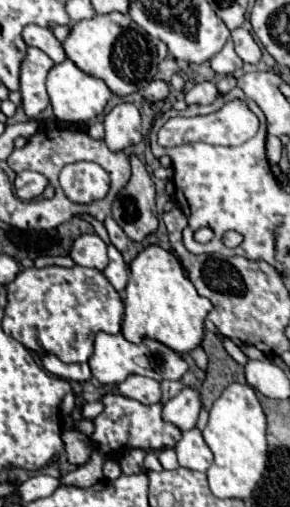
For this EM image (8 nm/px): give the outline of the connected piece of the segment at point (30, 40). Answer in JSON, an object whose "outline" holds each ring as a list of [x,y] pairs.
{"outline":[[[27,25],[23,29],[23,39],[27,45],[39,47],[41,51],[45,51],[55,63],[63,63],[67,59],[61,41],[57,41],[57,37],[53,35],[51,29],[45,29],[39,25]]]}

